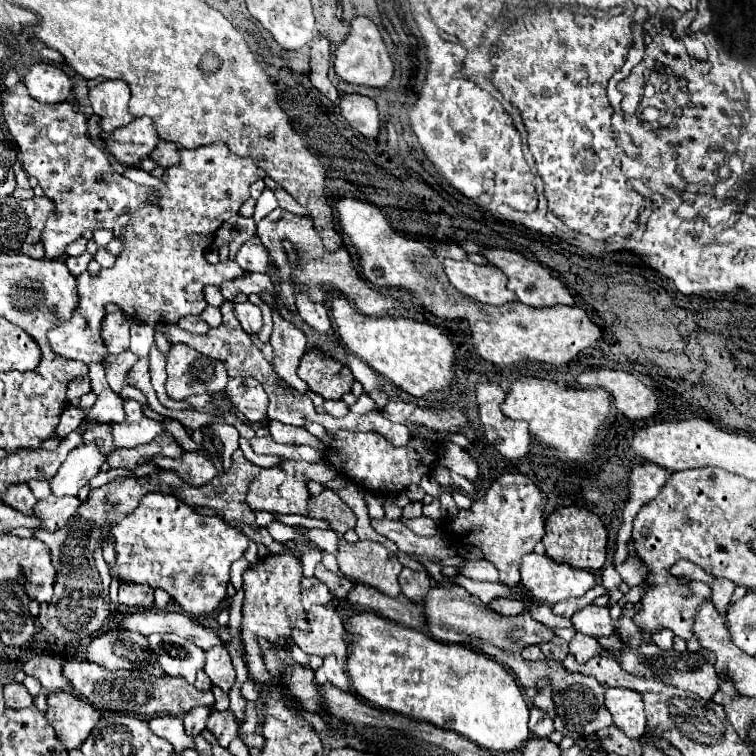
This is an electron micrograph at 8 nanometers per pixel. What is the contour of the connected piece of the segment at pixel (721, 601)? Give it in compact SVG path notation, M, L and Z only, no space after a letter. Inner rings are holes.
M715 578L711 584L711 602L719 610L721 616L725 616L725 612L729 608L729 600L731 600L733 590L735 590L735 584L727 582L725 578Z

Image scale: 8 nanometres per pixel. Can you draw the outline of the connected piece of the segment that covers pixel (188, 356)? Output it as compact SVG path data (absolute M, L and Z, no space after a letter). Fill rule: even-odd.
M171 344L167 356L167 396L171 400L183 400L193 394L221 392L229 376L223 362L207 358L197 350Z

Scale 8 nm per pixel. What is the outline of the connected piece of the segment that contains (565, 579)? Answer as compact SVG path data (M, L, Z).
M527 554L521 562L521 584L529 590L529 594L541 604L555 604L569 596L583 596L587 590L595 586L595 576L587 570L569 568L567 564L557 564L545 554Z

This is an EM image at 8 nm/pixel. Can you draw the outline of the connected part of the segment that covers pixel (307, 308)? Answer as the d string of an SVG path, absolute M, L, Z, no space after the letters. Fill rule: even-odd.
M295 292L297 296L297 310L299 310L299 316L319 334L325 334L331 330L331 320L329 320L329 314L327 314L327 308L323 304L317 304L317 302L311 302L307 298L307 294L299 294Z

